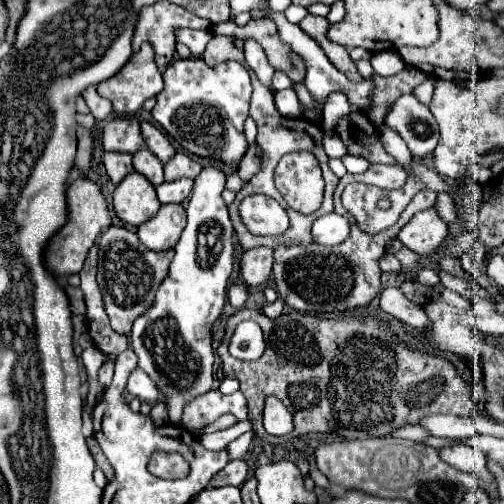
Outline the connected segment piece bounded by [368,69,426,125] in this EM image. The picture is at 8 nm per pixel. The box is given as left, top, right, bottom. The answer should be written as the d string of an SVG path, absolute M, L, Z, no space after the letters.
M404 69L394 77L376 77L376 95L370 103L368 117L374 125L380 125L384 121L384 115L388 111L388 105L392 105L398 97L412 93L416 85L420 85L426 79L422 71L416 69Z

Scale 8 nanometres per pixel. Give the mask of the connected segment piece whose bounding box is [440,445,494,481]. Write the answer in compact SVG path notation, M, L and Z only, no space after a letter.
M454 445L454 447L442 447L440 455L446 463L450 463L456 469L468 471L472 475L476 475L478 479L486 479L486 481L494 481L494 477L488 473L486 469L486 455L472 447L472 445Z

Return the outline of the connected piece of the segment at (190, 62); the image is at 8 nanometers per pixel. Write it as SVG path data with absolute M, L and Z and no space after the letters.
M176 59L164 71L164 89L156 95L152 117L186 151L224 163L238 163L246 153L242 127L250 109L250 93L250 75L236 61L210 67L202 59Z

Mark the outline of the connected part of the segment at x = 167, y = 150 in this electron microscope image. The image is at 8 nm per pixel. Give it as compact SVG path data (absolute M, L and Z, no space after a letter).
M142 121L142 135L144 135L144 141L146 141L146 147L162 161L166 163L174 153L174 145L170 143L170 139L154 125L154 123L148 123L148 121Z

